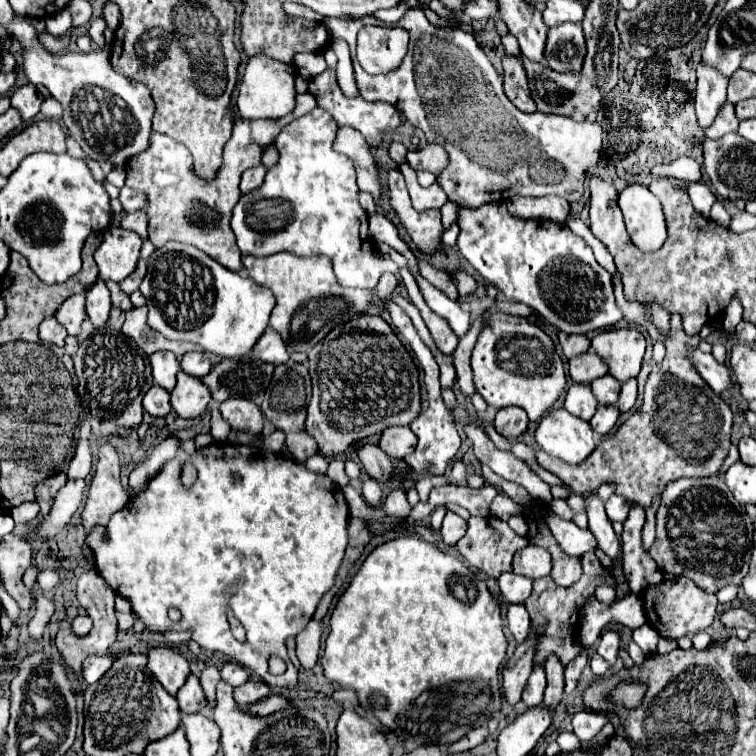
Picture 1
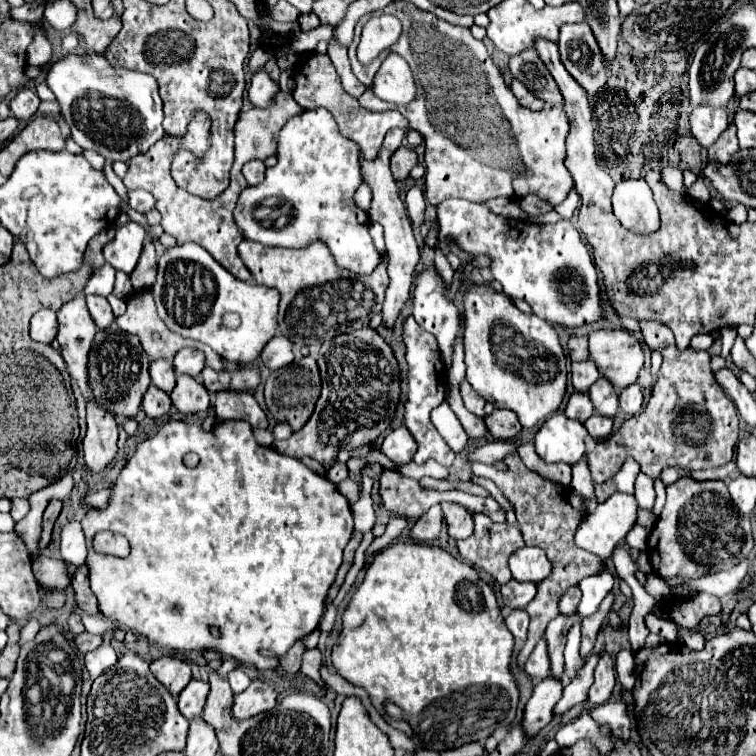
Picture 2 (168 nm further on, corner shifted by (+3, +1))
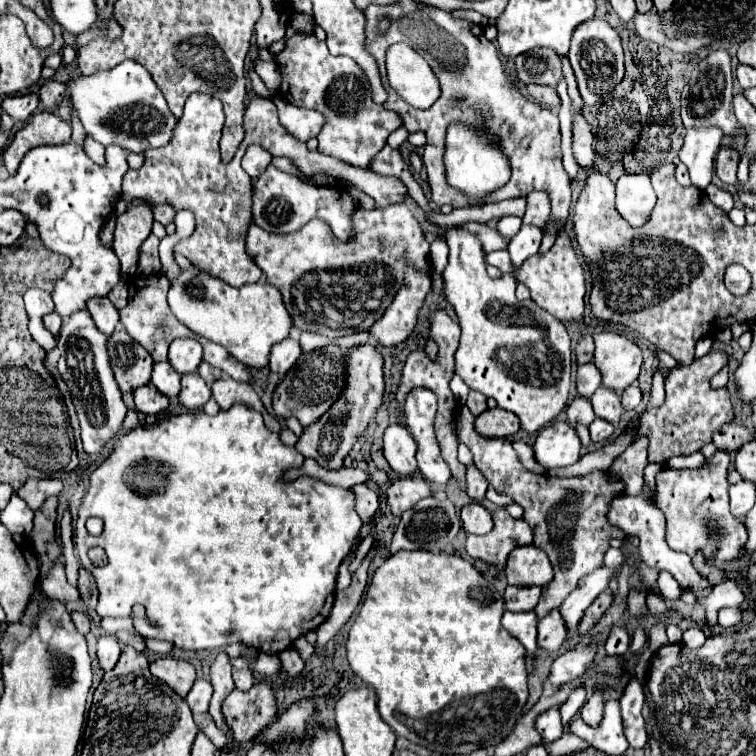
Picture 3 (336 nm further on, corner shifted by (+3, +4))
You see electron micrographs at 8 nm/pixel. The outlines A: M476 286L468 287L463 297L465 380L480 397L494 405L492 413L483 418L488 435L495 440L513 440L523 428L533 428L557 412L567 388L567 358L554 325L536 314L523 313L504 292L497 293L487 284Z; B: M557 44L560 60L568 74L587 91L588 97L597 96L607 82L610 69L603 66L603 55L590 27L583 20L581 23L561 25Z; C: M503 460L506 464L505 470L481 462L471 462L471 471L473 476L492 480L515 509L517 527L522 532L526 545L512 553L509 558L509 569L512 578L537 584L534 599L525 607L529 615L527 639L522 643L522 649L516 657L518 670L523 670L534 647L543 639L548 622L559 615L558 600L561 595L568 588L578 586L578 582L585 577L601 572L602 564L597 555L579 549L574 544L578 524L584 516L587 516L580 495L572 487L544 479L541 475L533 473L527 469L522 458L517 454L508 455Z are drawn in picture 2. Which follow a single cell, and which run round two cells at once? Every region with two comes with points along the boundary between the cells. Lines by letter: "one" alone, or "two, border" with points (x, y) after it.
A: two, border (495, 408), (511, 409), (517, 416), (522, 428)
B: one
C: two, border (526, 545), (539, 546), (551, 563), (551, 570), (537, 584)

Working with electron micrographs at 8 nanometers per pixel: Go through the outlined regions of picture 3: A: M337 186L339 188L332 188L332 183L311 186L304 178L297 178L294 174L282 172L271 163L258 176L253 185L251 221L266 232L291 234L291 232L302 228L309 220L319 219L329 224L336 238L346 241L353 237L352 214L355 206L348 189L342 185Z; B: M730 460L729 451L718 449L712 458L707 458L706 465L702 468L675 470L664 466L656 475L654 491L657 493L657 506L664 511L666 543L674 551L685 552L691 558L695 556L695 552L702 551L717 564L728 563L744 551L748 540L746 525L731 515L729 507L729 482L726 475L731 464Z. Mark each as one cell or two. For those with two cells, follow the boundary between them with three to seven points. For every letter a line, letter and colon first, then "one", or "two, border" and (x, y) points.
A: one
B: one

